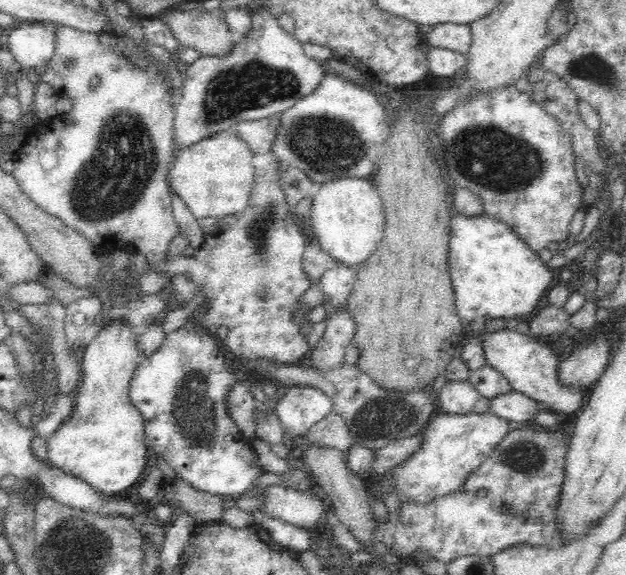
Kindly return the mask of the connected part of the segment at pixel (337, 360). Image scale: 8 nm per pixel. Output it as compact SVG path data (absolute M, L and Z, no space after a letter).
M346 305L338 306L334 314L326 320L326 329L311 352L311 365L320 369L333 368L345 365L344 355L346 347L353 341L356 329L356 320Z

